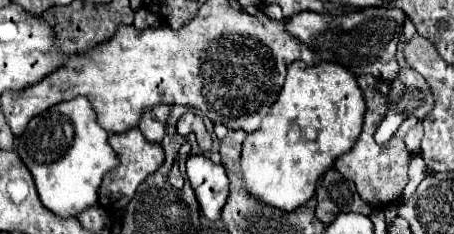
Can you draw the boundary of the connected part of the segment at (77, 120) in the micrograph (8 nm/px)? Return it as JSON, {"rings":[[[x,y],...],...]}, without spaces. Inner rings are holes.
{"rings":[[[83,96],[51,106],[27,124],[25,134],[17,142],[17,154],[29,168],[39,200],[47,210],[69,218],[99,204],[95,194],[103,174],[119,164],[107,138],[109,134],[97,124],[95,112]]]}

